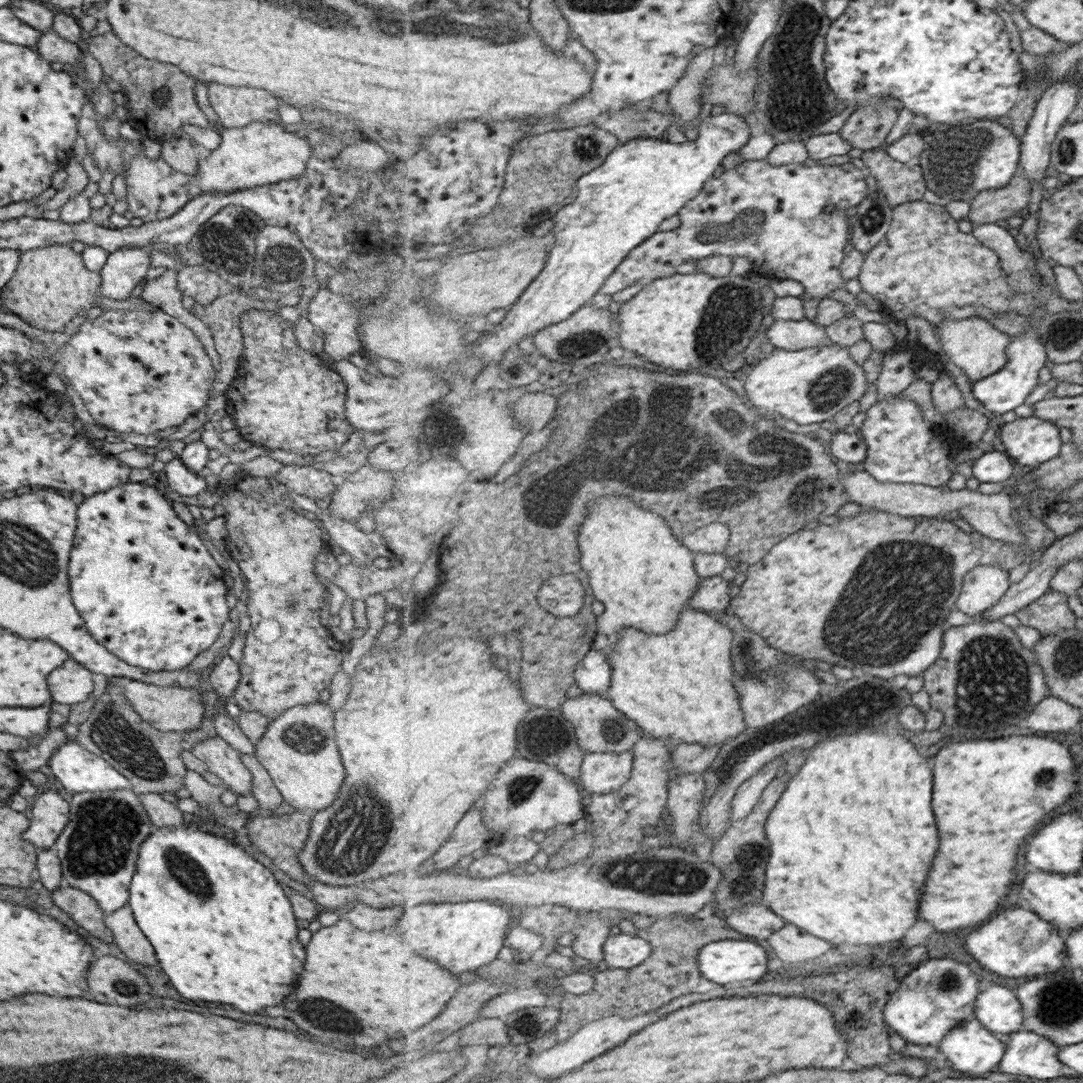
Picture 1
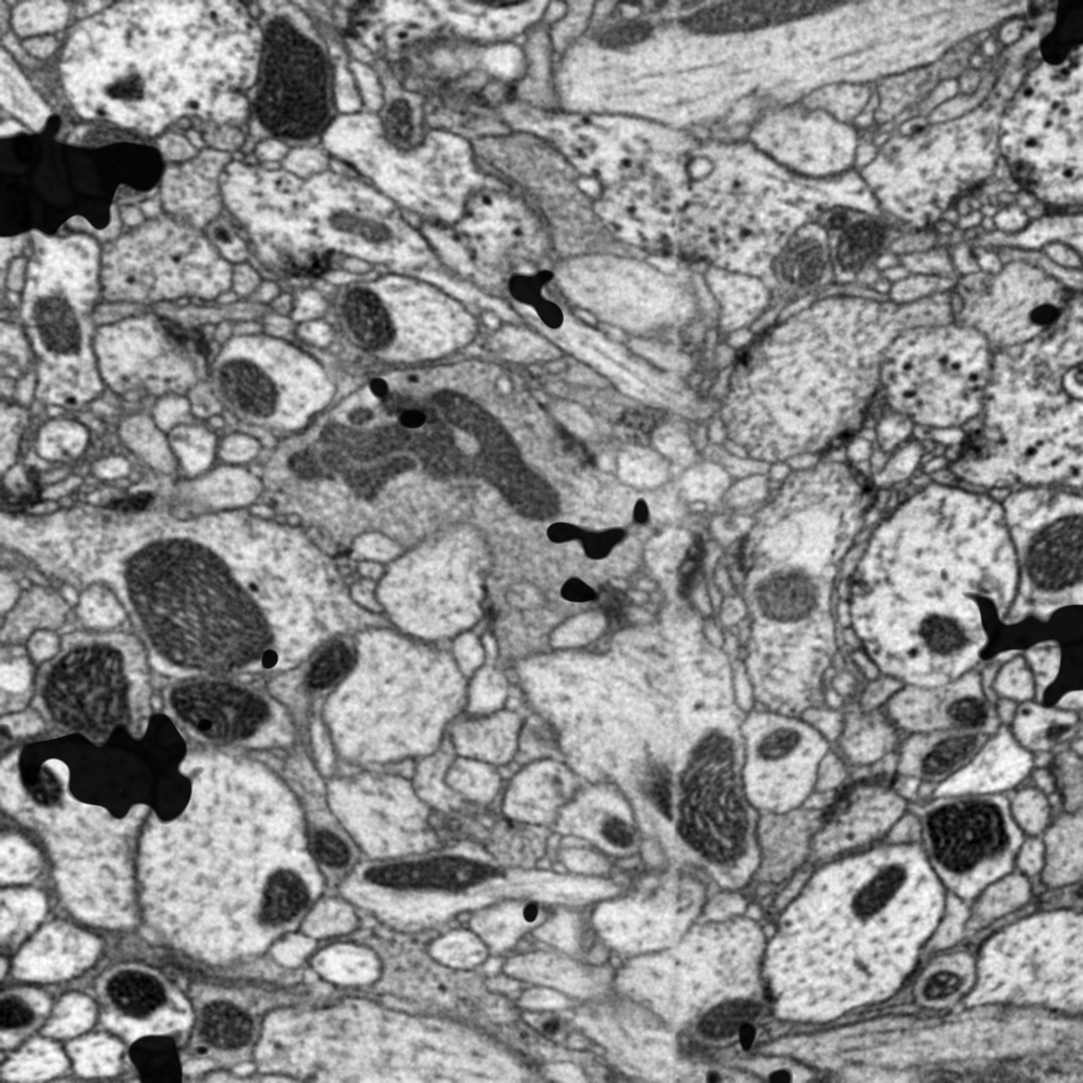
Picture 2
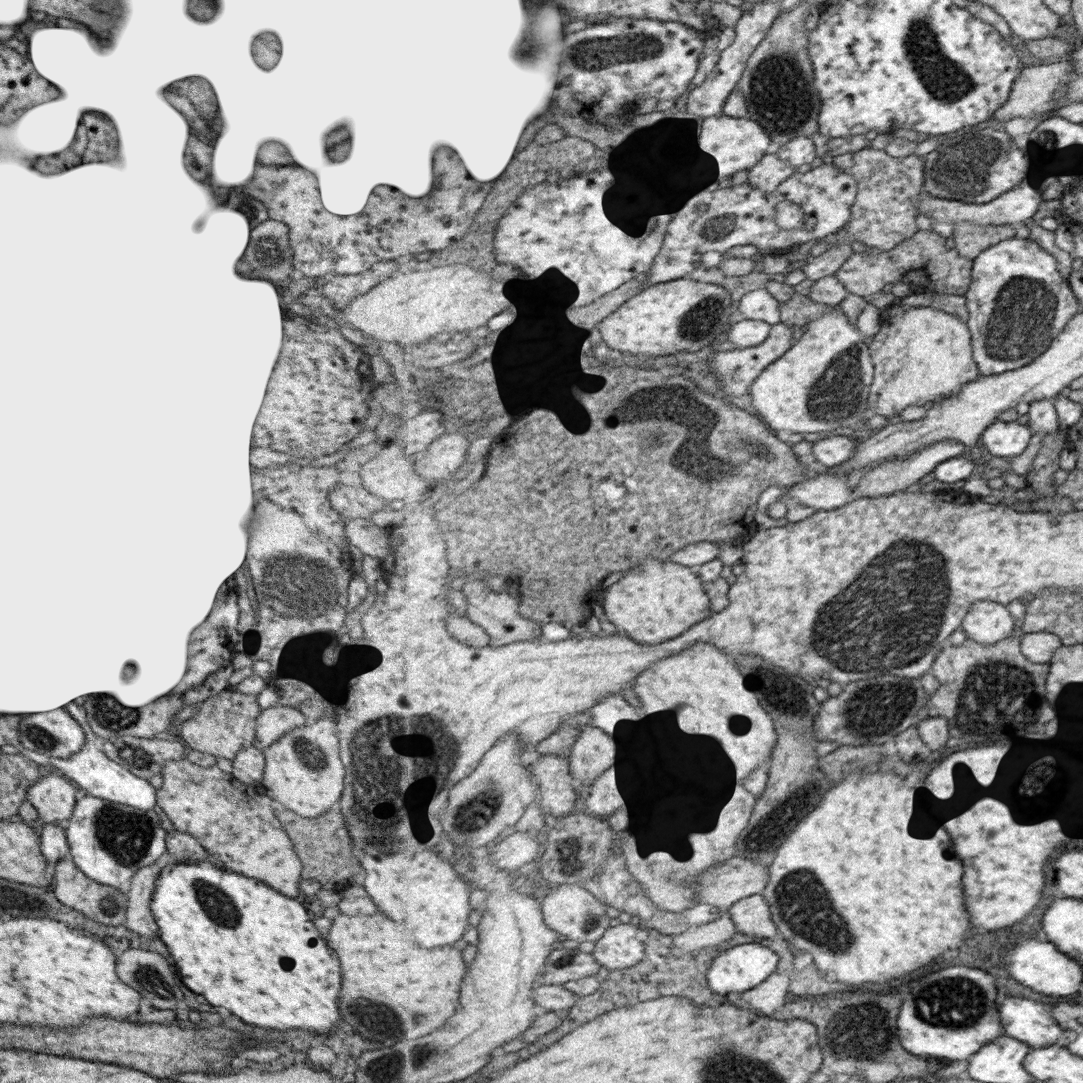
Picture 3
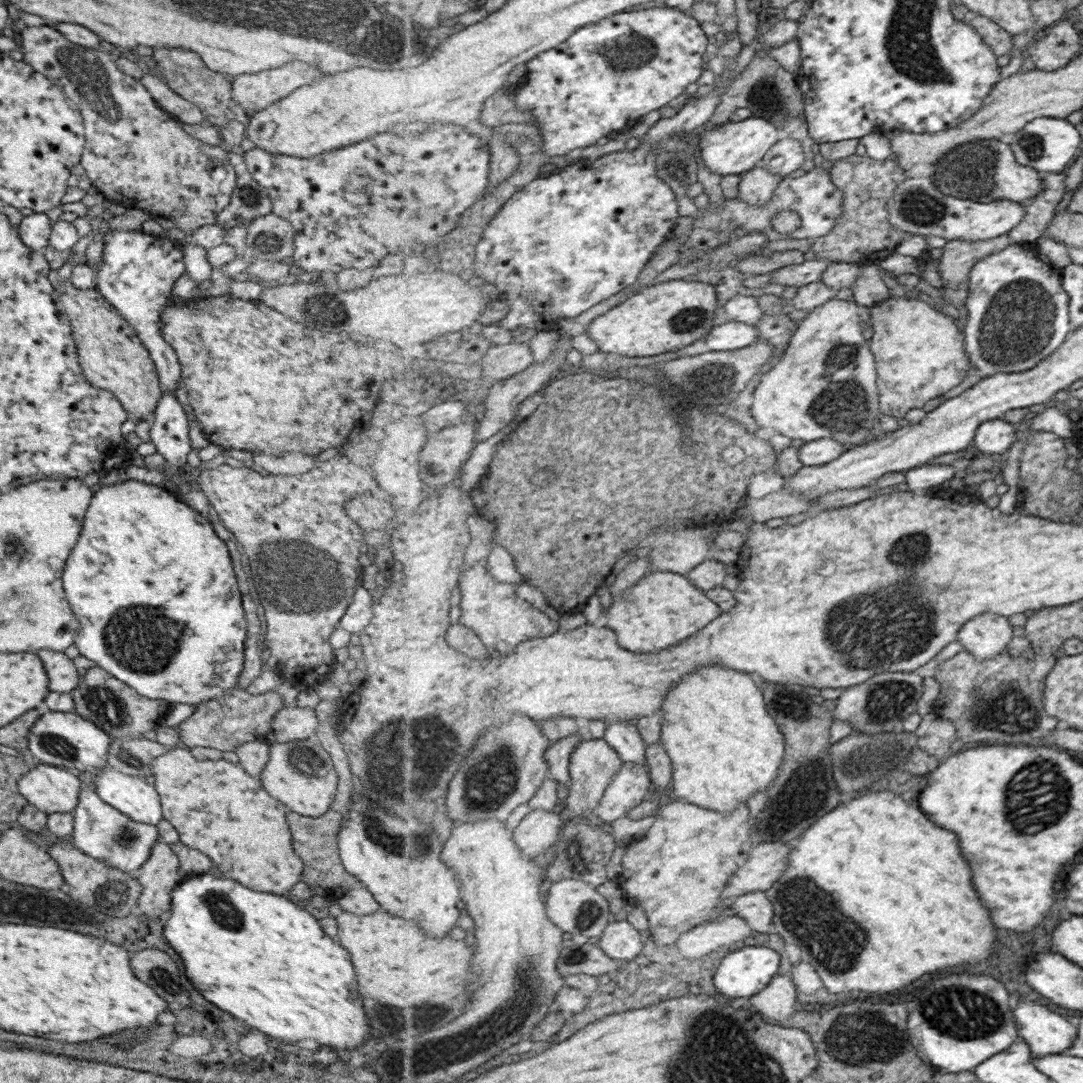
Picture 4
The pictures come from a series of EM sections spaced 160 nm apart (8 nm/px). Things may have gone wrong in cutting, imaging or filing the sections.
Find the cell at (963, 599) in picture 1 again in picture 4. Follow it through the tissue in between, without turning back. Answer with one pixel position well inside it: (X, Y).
(990, 634)

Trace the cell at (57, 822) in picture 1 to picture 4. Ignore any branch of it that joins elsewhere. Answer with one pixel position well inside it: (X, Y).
(54, 790)

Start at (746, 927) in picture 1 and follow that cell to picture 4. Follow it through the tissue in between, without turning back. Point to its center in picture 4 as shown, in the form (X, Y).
(755, 908)

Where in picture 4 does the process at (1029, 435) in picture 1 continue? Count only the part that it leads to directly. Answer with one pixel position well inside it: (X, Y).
(995, 437)

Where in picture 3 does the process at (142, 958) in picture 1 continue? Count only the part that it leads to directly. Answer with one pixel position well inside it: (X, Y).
(138, 917)

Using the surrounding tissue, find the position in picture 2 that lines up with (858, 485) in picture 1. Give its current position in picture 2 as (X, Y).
(224, 485)

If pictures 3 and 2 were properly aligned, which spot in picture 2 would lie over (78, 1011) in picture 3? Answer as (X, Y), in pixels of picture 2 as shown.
(1004, 1011)

